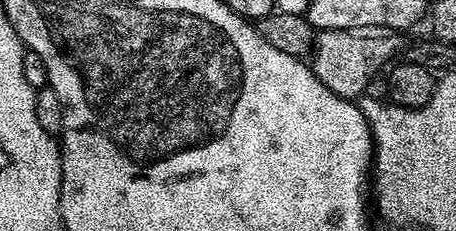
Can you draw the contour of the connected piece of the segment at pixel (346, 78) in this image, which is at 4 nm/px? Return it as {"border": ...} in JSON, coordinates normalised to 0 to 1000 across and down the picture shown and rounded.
{"border":[[[783,117],[781,126],[719,126],[717,134],[695,139],[686,156],[684,242],[689,238],[689,273],[684,268],[684,303],[691,333],[717,377],[728,385],[728,403],[737,403],[757,429],[783,433],[787,420],[805,407],[811,338],[866,251],[864,234],[879,225],[886,203],[882,186],[884,156],[873,143],[857,143],[844,117]]]}

